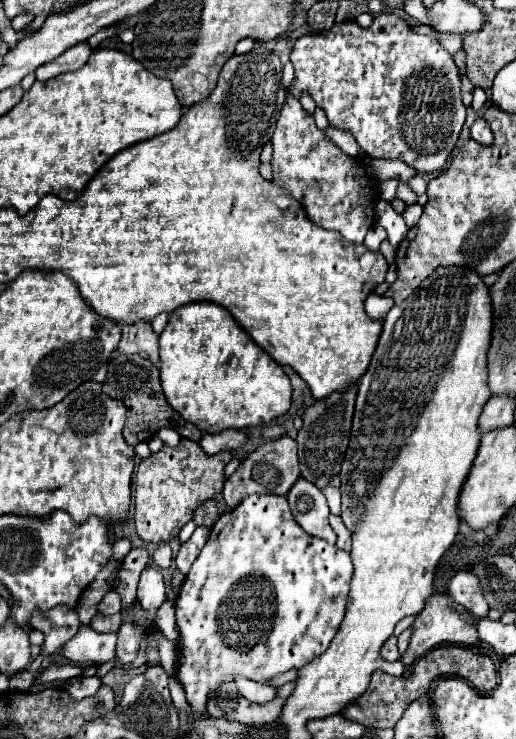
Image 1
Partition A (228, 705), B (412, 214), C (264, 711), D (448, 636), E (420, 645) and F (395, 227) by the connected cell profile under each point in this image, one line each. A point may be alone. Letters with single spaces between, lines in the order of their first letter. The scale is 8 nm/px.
A C
B
D E
F

